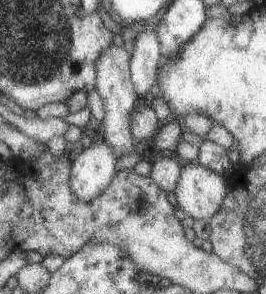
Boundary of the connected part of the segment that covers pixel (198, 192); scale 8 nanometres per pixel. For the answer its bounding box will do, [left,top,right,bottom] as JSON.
[173,163,227,221]

